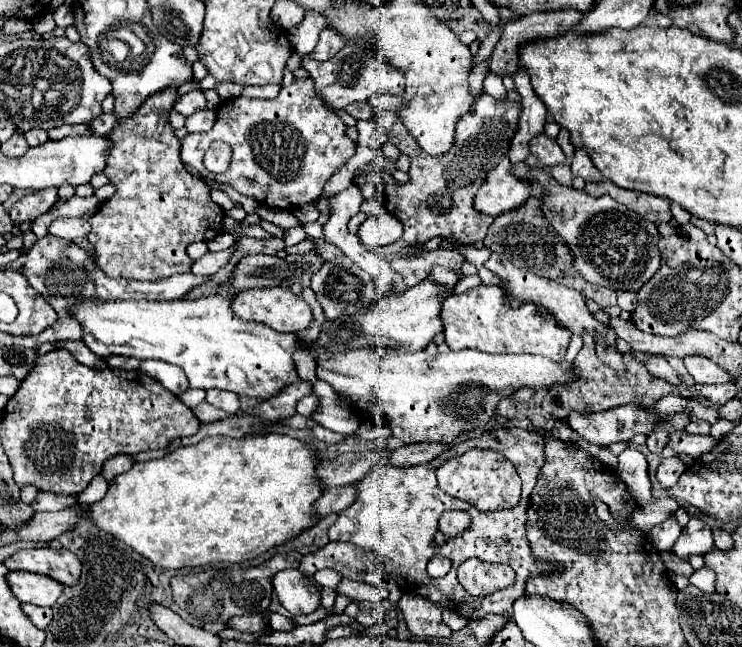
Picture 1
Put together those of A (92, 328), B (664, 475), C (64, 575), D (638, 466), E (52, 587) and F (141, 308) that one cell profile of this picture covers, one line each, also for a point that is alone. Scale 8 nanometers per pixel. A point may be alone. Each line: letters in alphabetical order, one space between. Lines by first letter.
A F
B
C
D
E

